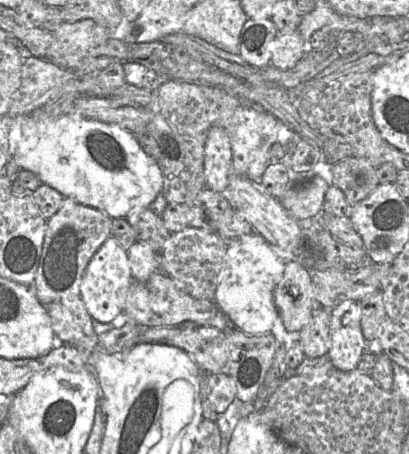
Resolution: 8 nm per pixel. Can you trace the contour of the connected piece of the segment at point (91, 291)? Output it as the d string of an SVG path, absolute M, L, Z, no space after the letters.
M111 235L89 261L80 284L80 297L92 319L109 323L123 312L132 282L127 251Z

